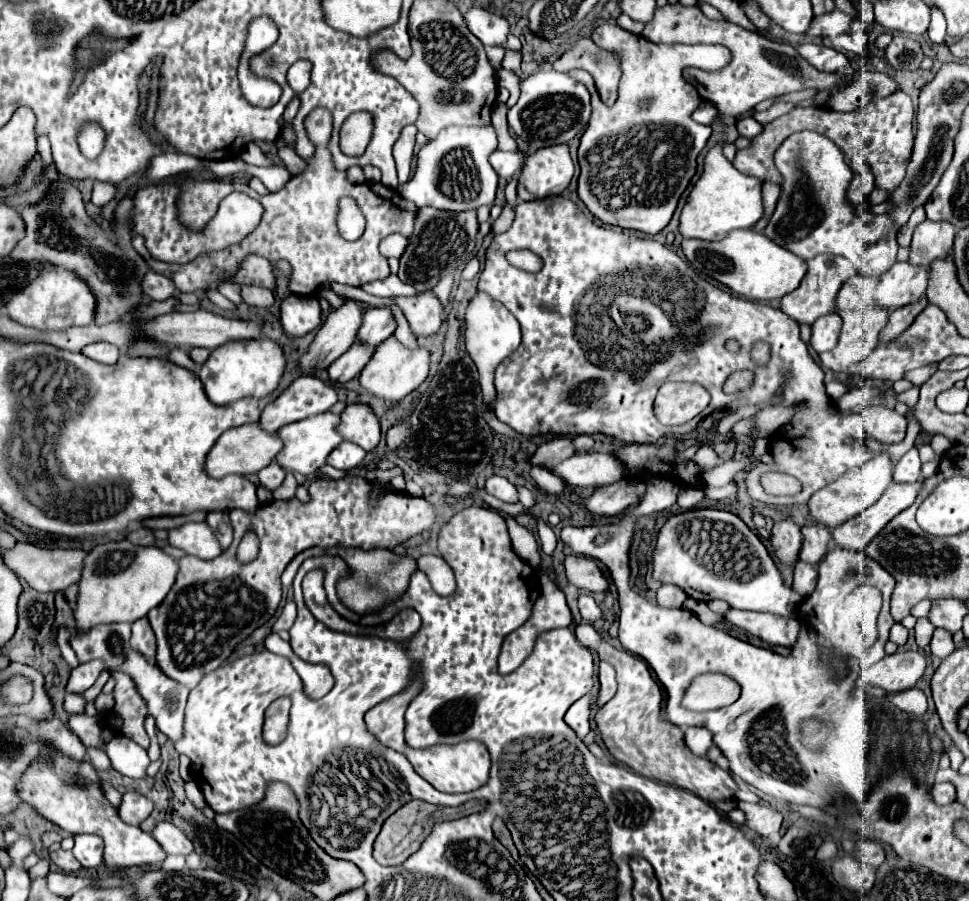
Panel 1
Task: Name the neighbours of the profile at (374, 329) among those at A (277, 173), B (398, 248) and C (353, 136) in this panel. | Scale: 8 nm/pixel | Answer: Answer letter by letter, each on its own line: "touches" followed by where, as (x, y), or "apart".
A: apart
B: apart
C: apart

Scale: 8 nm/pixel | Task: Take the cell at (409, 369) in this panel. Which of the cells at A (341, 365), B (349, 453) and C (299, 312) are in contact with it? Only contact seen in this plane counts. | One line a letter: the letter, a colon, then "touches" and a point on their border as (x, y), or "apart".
A: touches (366, 362)
B: apart
C: apart

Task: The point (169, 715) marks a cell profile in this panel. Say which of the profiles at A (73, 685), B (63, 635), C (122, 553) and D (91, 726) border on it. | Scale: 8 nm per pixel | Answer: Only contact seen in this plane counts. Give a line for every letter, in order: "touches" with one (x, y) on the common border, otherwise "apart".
A: touches (95, 659)
B: touches (73, 649)
C: touches (100, 624)
D: apart

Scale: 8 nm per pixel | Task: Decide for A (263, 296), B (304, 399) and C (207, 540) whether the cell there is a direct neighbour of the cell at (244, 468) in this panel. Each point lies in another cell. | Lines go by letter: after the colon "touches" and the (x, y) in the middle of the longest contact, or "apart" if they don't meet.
A: apart
B: touches (265, 430)
C: apart

